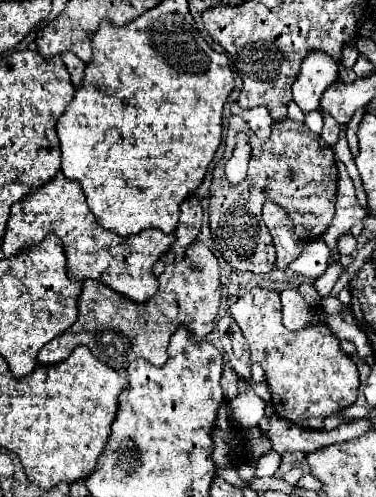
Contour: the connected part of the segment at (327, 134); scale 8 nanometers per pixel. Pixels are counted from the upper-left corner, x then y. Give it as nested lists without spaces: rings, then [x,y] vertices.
[[[322,113],[324,118],[324,127],[322,130],[322,139],[332,147],[336,141],[338,141],[338,133],[340,133],[340,125],[337,125],[334,120],[331,119],[327,114]]]

